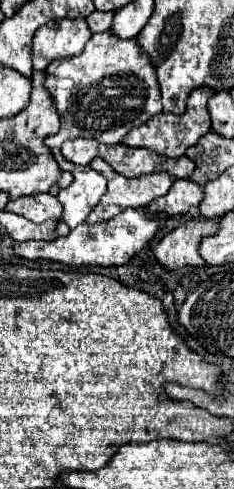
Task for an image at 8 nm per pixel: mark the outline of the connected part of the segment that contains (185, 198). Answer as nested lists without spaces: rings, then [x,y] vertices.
[[[176,179],[170,187],[170,191],[162,197],[164,205],[162,211],[172,215],[184,215],[190,211],[190,207],[196,207],[204,199],[204,191],[198,183],[192,179]]]

